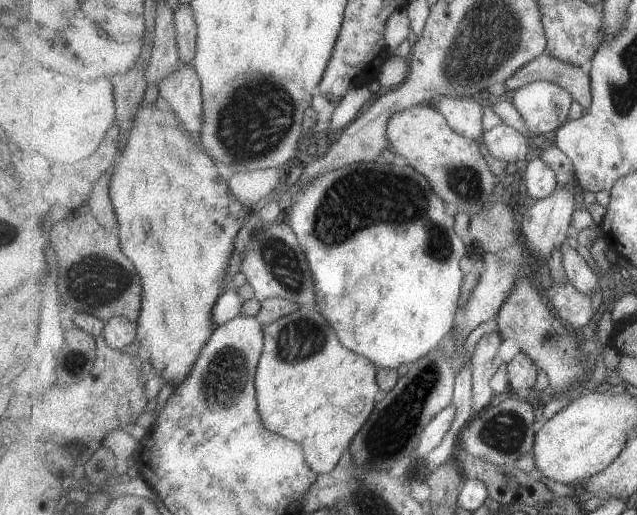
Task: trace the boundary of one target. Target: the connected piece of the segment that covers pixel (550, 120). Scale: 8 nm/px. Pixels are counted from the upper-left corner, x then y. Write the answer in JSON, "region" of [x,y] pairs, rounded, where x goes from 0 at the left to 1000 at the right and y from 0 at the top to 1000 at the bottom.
{"region":[[[848,155],[819,167],[799,186],[805,202],[815,212],[818,233],[826,237],[827,249],[834,256],[834,266],[829,266],[829,270],[832,274],[835,309],[835,303],[854,280],[851,262],[854,258],[863,258],[870,250],[876,252],[892,235],[892,223],[895,223],[895,212],[892,208],[901,200],[903,192],[881,165],[857,155]]]}

